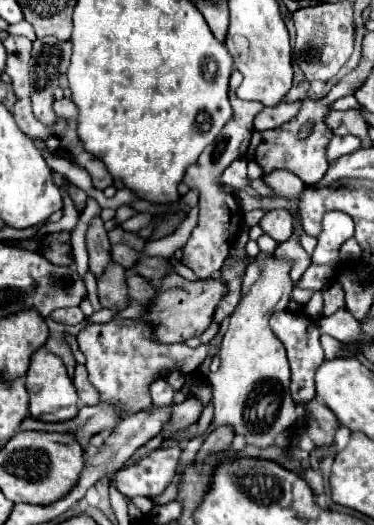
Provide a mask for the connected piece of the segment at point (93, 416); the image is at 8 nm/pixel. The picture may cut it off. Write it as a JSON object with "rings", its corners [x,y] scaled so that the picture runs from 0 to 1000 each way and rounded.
{"rings":[[[254,770],[254,773],[222,773],[211,789],[174,808],[158,804],[126,808],[126,804],[99,804],[88,796],[67,796],[51,819],[126,819],[126,823],[158,819],[158,823],[190,823],[206,834],[233,834],[259,823],[302,815],[324,796],[334,796],[334,789],[313,789],[313,781],[291,781],[291,773]]]}

